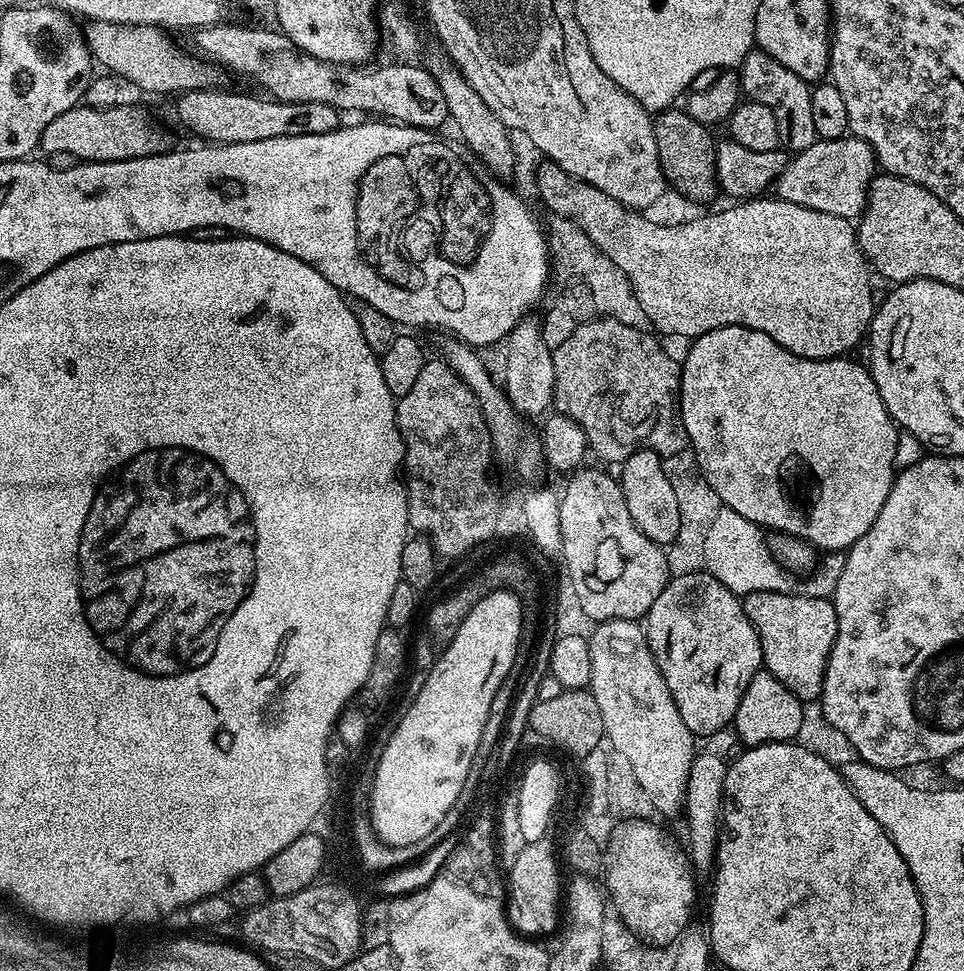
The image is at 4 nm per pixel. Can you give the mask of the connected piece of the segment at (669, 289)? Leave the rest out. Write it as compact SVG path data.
M544 162L544 165L536 172L536 192L540 195L540 200L549 208L548 212L553 216L561 216L569 219L578 226L592 240L594 246L613 260L626 278L629 279L630 286L633 287L634 294L637 295L639 305L645 311L647 323L657 333L664 336L684 335L695 338L706 334L715 328L722 326L742 326L743 328L753 328L778 342L790 354L798 354L802 358L811 360L835 360L843 357L856 343L863 341L869 335L872 326L872 314L874 311L874 300L872 304L872 280L868 277L870 265L865 259L864 253L860 251L860 244L857 240L857 229L853 221L843 220L834 214L822 214L818 210L810 210L806 206L798 206L789 200L779 198L753 198L741 200L733 203L733 208L724 208L721 212L712 212L709 216L696 216L693 220L688 220L685 224L655 224L652 220L647 220L647 215L636 210L629 210L623 204L619 204L610 194L598 190L598 186L590 186L586 182L576 180L569 172L562 170L551 162Z

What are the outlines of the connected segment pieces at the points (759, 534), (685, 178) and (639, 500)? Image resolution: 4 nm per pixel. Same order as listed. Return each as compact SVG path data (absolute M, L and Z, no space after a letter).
M721 505L714 521L708 524L706 538L703 539L703 552L703 569L736 595L793 591L793 577L773 558L760 526L729 507Z
M680 106L664 109L654 120L658 162L664 171L664 179L672 184L688 200L708 200L717 195L716 145L712 140L709 125L694 122L690 114Z
M648 447L637 448L622 461L618 468L618 479L626 498L626 510L630 510L630 518L634 518L634 526L638 526L638 530L642 530L642 534L646 534L646 538L654 543L667 546L678 538L680 507L678 497L674 494L674 486L670 486L670 478L666 478L661 455L655 447Z

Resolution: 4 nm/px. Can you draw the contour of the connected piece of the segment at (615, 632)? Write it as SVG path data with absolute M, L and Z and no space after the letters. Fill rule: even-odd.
M605 620L593 628L596 629L588 636L592 675L590 691L594 694L594 702L598 702L598 710L602 710L602 726L607 743L630 762L633 777L644 792L647 803L664 816L672 816L675 812L677 815L684 807L686 782L698 751L697 741L686 722L682 722L678 706L674 706L674 698L658 670L656 659L652 657L647 631L635 620Z

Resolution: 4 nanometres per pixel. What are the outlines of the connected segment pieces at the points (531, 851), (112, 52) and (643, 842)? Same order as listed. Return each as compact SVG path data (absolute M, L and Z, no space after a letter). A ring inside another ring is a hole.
M548 838L527 841L525 848L507 869L508 923L520 935L529 938L544 938L540 936L550 935L555 930L556 923L562 920L562 880L560 884L560 868L556 865L556 852L550 841Z
M91 21L86 28L86 39L88 49L92 51L92 59L101 69L107 70L113 76L126 82L129 80L136 88L141 88L144 92L172 92L171 94L183 94L186 92L199 92L201 90L212 90L222 76L221 69L214 64L209 64L207 60L199 55L187 52L184 48L179 48L171 40L169 33L163 28L155 28L150 24L115 24L114 22Z
M642 818L621 820L607 840L602 855L602 873L604 872L604 880L608 883L606 892L617 907L622 922L633 934L652 946L668 943L671 945L679 941L680 933L689 927L692 903L696 900L697 877L694 875L694 865L688 859L687 851L681 845L680 848L676 845L675 838L666 829L640 819Z

